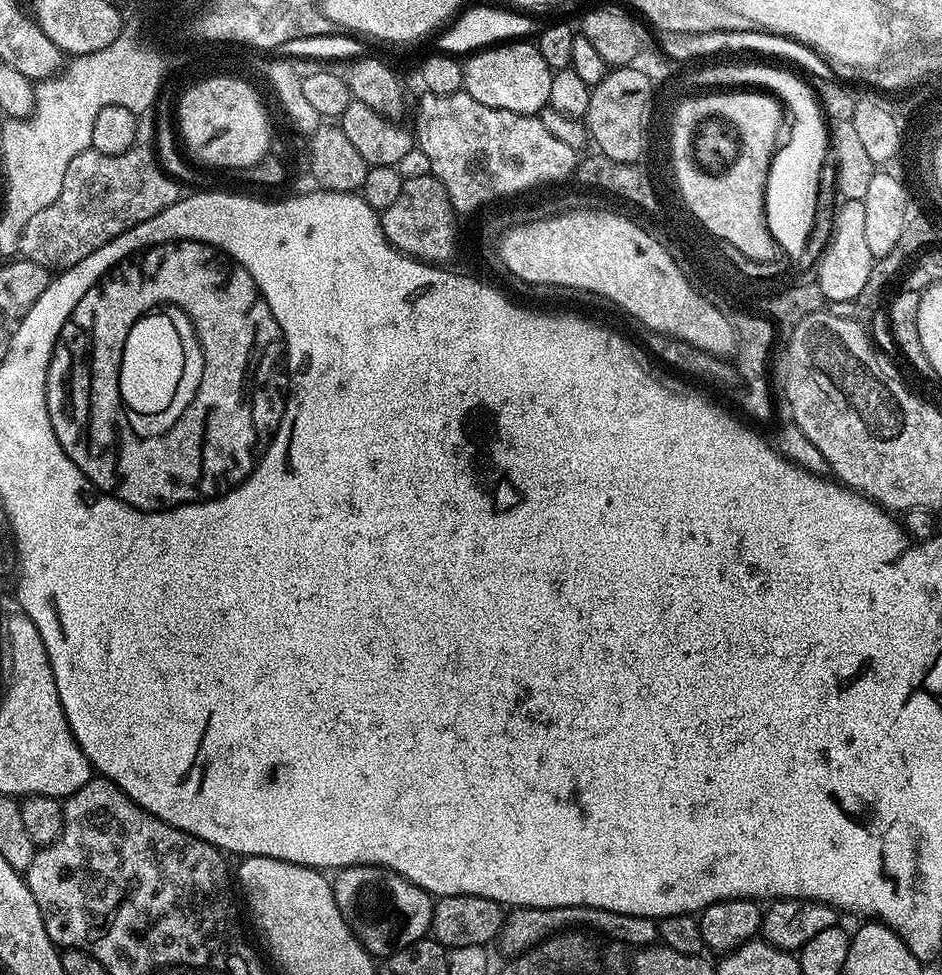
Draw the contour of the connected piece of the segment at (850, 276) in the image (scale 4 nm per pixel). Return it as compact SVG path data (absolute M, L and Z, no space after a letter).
M844 200L832 220L832 237L820 256L814 280L820 284L825 301L859 301L874 276L874 261L866 243L866 206L862 200Z

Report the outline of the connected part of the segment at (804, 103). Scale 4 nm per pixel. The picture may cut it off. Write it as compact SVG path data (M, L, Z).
M756 64L753 68L728 68L726 75L730 78L747 78L757 80L764 84L772 84L788 104L792 104L792 116L788 125L788 138L785 143L776 149L772 164L768 167L768 181L764 187L764 217L768 219L768 229L776 240L776 247L781 253L788 256L800 256L808 248L808 239L812 236L812 227L816 224L816 195L820 192L820 171L824 168L824 159L830 156L830 128L826 123L826 117L820 110L820 104L816 101L816 95L812 93L812 87L807 79L795 76L784 68L763 68Z

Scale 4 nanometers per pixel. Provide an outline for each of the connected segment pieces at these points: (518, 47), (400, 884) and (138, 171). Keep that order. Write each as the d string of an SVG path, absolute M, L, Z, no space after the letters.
M501 42L495 46L486 47L481 51L471 53L463 61L464 86L463 91L470 94L470 98L478 98L482 106L494 106L498 110L514 110L539 114L549 107L550 82L552 81L553 68L546 66L546 58L536 49L532 42Z
M355 864L341 868L335 876L331 885L338 910L369 956L393 956L395 952L419 945L429 935L434 900L425 888L419 888L397 872L379 868L376 864Z
M137 146L117 156L91 150L78 154L78 158L70 162L70 170L62 182L57 200L46 206L46 210L34 214L30 222L26 222L24 233L20 235L19 255L49 270L71 270L77 264L83 263L89 255L99 251L104 244L111 243L116 236L139 227L145 221L153 220L160 212L175 204L181 199L182 191L176 185L177 181L158 163L153 149L148 148Z

